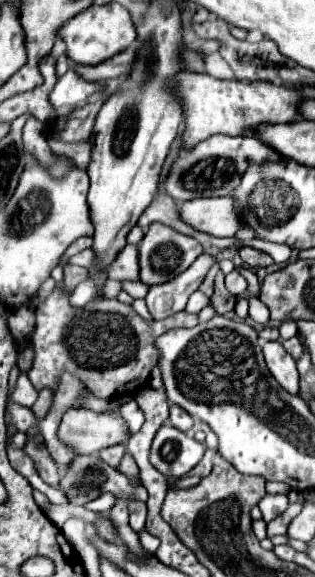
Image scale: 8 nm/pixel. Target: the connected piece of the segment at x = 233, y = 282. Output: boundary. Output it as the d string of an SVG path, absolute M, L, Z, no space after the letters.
M236 269L225 276L225 286L227 290L235 296L245 294L248 289L247 280L236 272Z

